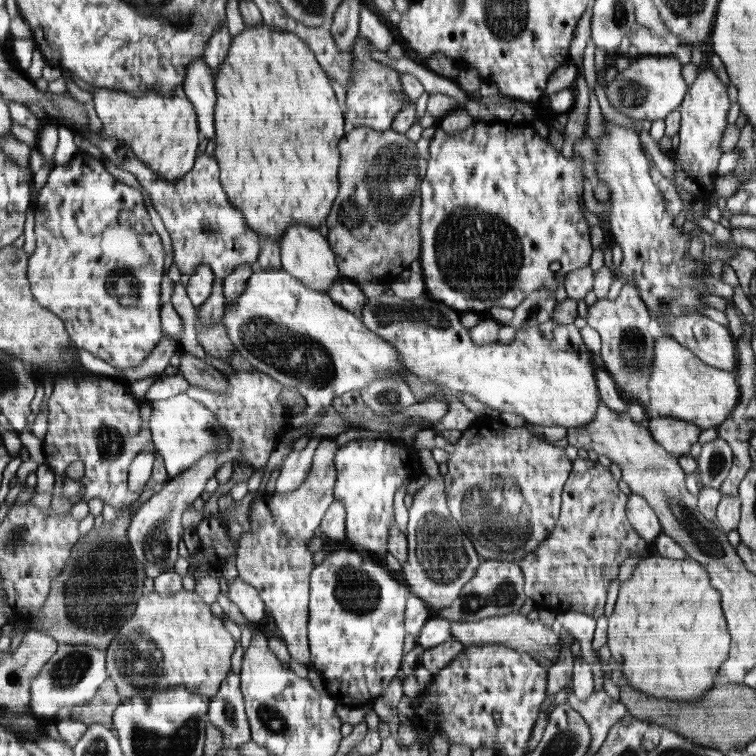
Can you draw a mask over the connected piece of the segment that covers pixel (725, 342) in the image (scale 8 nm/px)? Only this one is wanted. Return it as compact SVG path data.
M652 310L649 312L650 318L658 322L666 337L674 338L676 342L680 342L690 351L694 351L694 354L698 355L704 363L712 365L714 368L734 371L736 364L738 364L738 353L736 353L735 339L728 327L721 326L718 322L698 313L690 314L688 312L688 314L682 314L674 320L672 316L662 318L662 316L652 314Z

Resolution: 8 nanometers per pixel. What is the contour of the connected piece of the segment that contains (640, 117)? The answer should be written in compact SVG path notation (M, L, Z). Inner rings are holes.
M639 56L632 59L630 66L616 74L612 82L606 84L608 101L616 111L634 121L651 122L665 120L678 110L686 93L686 84L680 76L680 62L675 56Z

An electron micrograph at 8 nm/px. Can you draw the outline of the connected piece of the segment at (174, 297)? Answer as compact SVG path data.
M174 282L174 288L172 290L170 301L172 306L176 309L178 316L181 318L182 324L182 348L191 350L194 356L201 359L206 359L208 355L202 348L202 345L198 343L197 331L197 318L196 309L192 304L190 297L187 295L186 288L182 285L182 282Z

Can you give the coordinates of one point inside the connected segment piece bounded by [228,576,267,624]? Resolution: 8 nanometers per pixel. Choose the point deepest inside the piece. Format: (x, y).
(242, 595)

